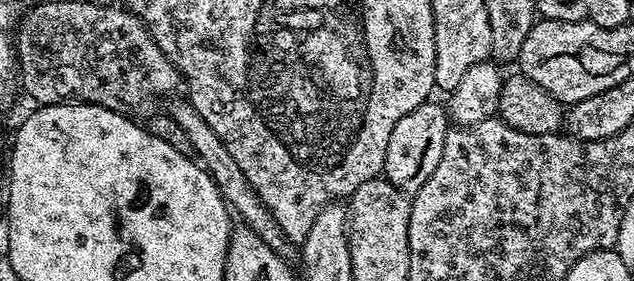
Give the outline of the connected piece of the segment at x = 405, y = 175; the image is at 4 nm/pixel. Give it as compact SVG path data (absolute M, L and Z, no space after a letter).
M434 102L420 104L411 114L399 118L395 130L391 130L391 142L387 142L387 158L385 159L384 179L391 182L399 191L412 194L431 178L435 166L439 166L439 158L443 154L443 142L447 138L451 121L446 109Z

